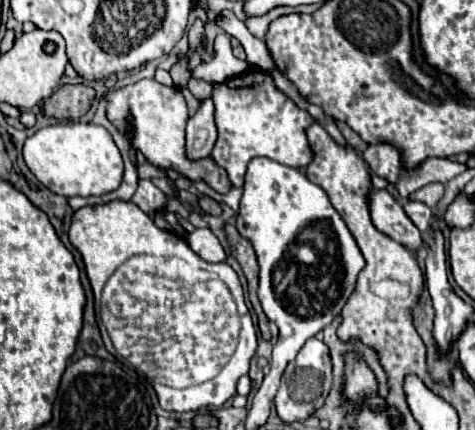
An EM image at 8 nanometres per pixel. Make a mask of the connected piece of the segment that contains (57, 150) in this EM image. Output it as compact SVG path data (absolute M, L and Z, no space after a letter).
M56 124L42 128L26 138L24 142L24 162L32 174L54 194L60 196L102 196L120 186L124 164L118 146L114 144L110 132L96 124Z

